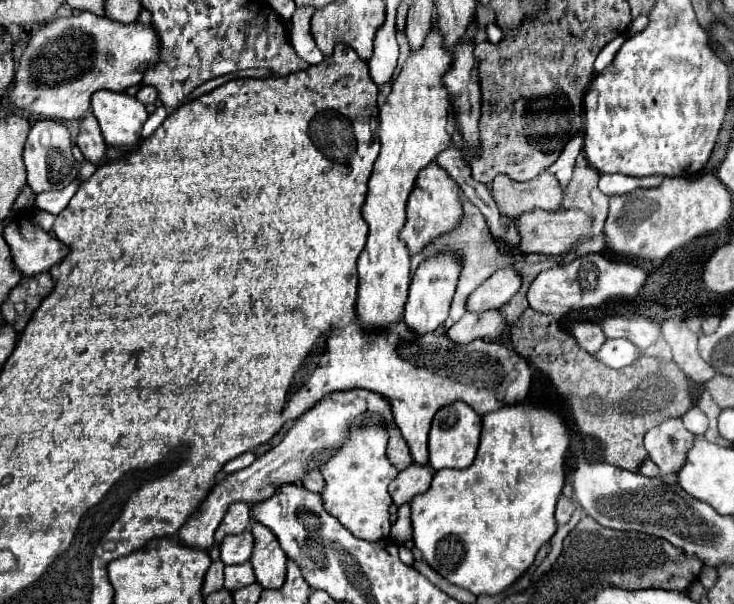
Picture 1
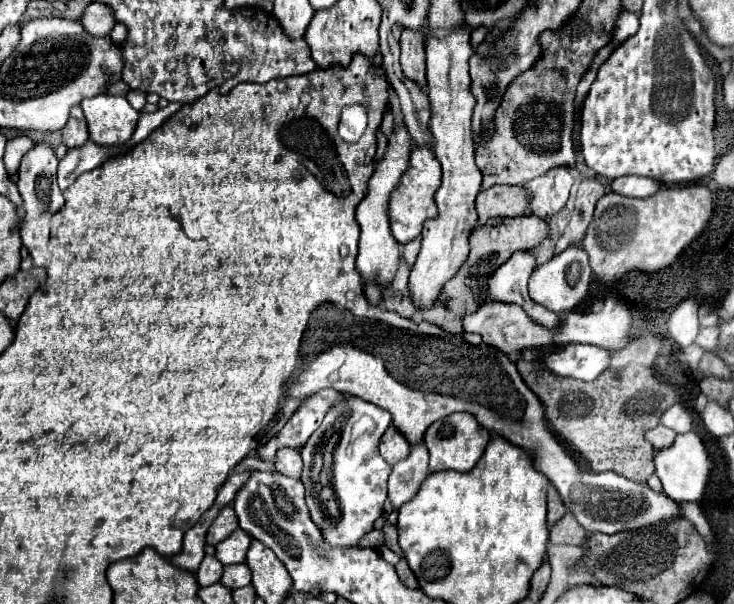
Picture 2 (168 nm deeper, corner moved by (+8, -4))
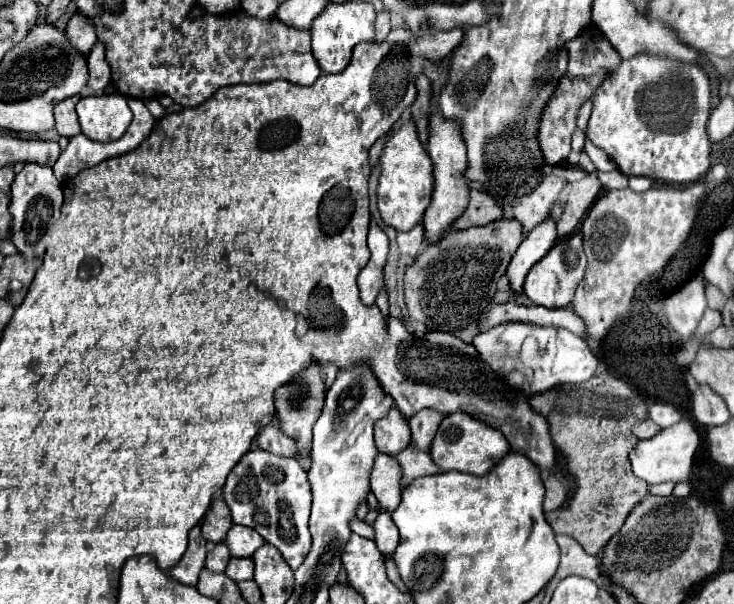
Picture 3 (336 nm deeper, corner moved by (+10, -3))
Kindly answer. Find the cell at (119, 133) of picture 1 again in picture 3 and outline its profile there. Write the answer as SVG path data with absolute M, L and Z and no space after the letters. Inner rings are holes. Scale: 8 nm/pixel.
M88 95L76 105L82 133L100 143L116 141L132 121L132 111L124 95Z

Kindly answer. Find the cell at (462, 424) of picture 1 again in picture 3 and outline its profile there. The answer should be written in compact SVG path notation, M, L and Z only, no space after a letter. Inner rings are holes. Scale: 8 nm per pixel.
M462 411L450 413L440 423L440 429L430 447L430 455L440 471L462 471L472 475L486 475L508 453L508 441L500 431L488 427L486 423L480 423L480 419L474 419L472 415L466 415Z

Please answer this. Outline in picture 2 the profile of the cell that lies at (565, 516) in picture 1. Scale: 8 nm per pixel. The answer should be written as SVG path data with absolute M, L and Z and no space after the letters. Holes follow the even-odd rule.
M550 486L550 490L548 490L548 524L550 526L556 524L556 520L560 520L564 514L566 514L566 508L564 508L556 488Z

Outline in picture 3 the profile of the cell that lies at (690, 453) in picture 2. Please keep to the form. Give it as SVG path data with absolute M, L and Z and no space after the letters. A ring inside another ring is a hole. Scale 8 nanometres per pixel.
M680 421L672 427L660 429L660 433L656 433L652 439L644 439L636 443L634 451L630 453L632 471L648 485L658 485L664 481L674 481L674 483L686 481L690 477L690 467L696 449L698 449L698 433L694 431L690 421Z

